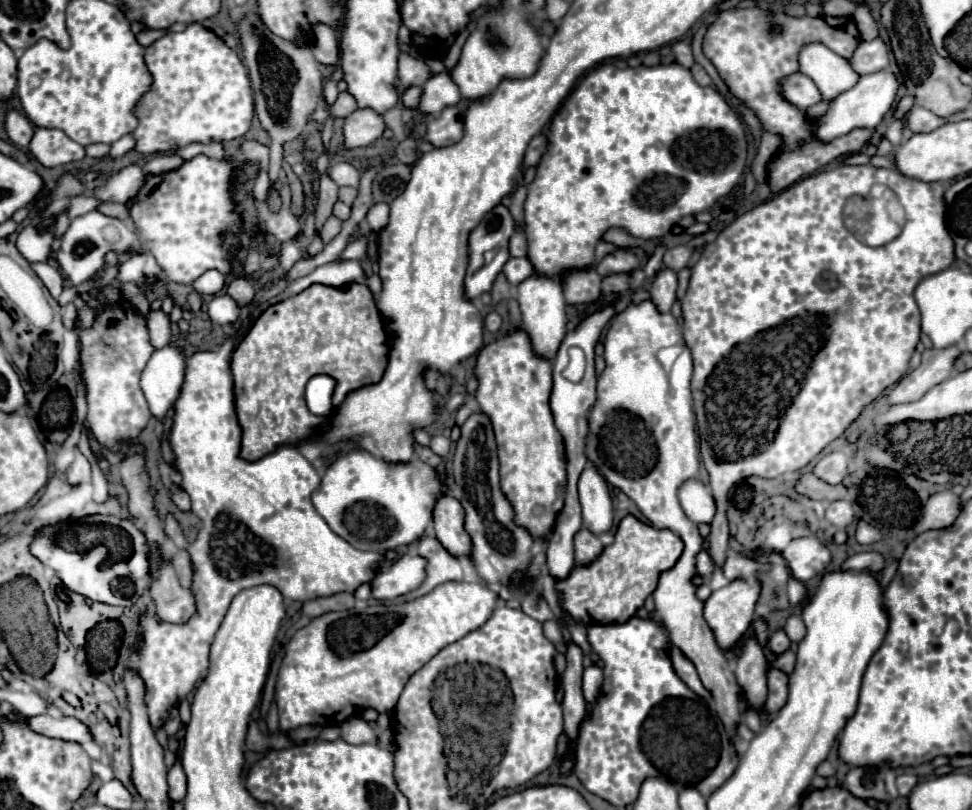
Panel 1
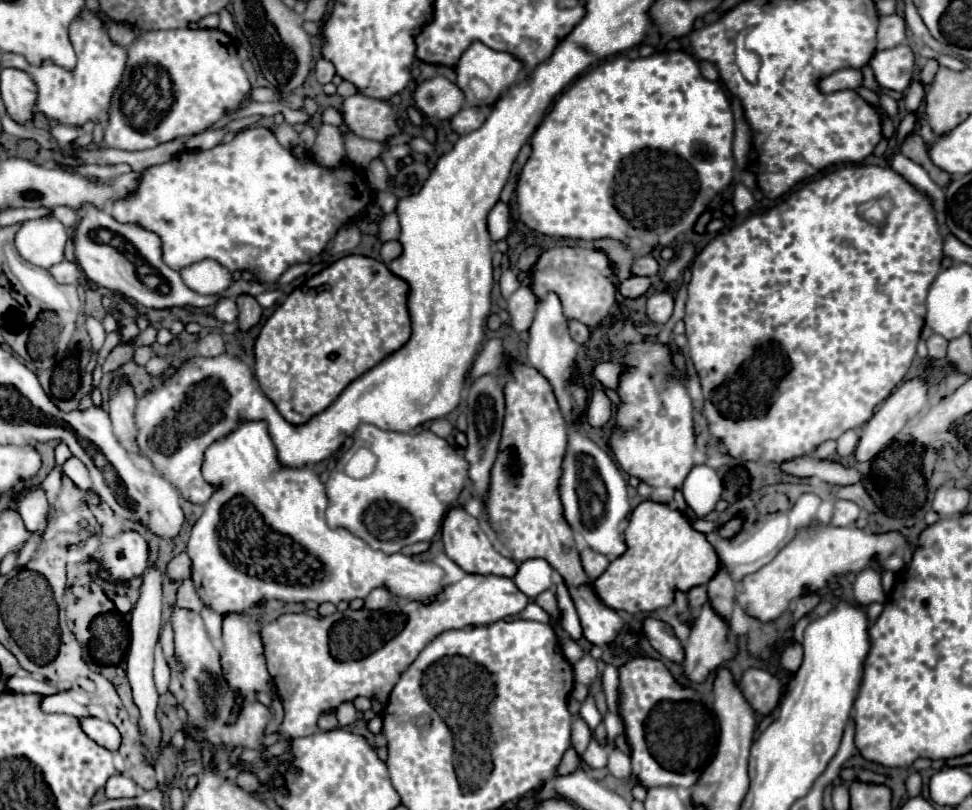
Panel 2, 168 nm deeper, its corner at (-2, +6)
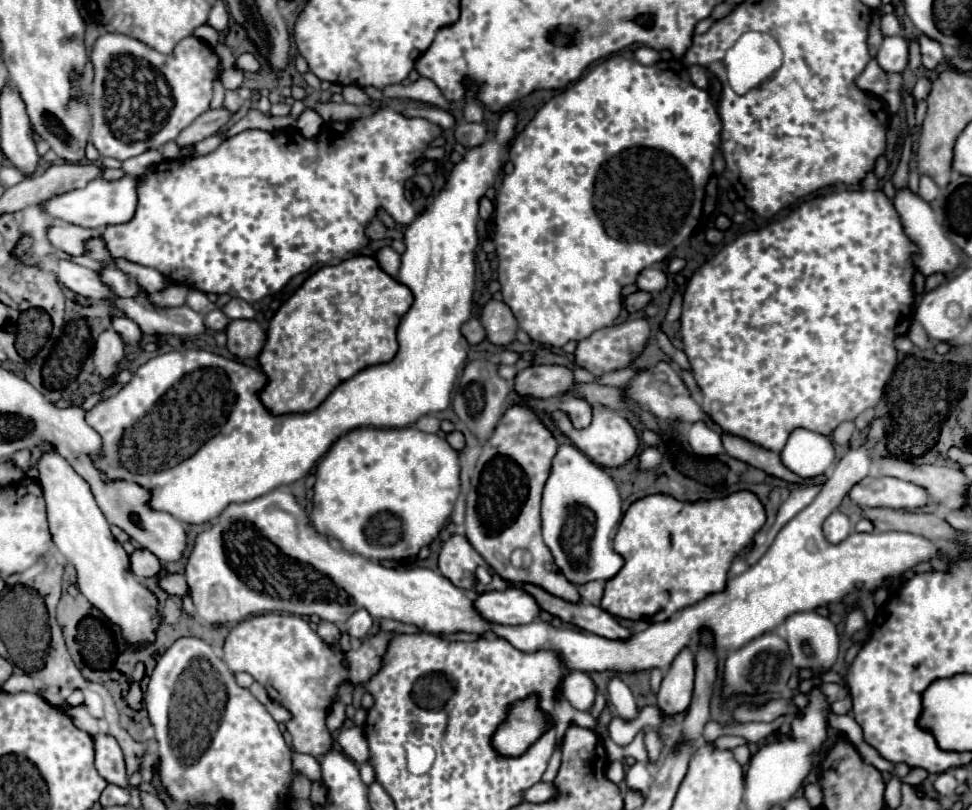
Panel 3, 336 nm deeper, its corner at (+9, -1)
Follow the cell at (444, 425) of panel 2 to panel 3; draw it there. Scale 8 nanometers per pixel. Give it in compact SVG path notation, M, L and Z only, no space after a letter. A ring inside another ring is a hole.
M423 415L421 419L417 419L417 423L413 427L417 427L419 431L425 431L425 433L437 433L439 431L439 419L435 415Z

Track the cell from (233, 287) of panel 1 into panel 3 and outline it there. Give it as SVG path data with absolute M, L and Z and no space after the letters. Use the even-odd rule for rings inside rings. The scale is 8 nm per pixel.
M231 321L225 333L227 349L239 359L257 359L265 345L265 331L257 321Z

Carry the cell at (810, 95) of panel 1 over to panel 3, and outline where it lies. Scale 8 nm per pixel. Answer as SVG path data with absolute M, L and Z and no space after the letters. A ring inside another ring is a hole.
M871 59L865 71L857 77L857 87L875 95L883 95L885 91L899 91L903 83L901 75L885 75L881 67L877 67L877 59Z

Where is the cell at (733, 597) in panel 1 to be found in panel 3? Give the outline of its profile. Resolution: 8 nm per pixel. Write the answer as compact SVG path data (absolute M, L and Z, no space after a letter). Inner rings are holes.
M683 649L667 675L663 677L661 689L657 693L657 707L663 715L677 715L687 711L693 693L693 679L695 679L695 661L693 651Z

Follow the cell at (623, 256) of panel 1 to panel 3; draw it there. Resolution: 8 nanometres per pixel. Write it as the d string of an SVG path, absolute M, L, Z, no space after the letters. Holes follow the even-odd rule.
M649 267L645 271L641 271L639 279L637 279L637 287L641 291L649 291L649 293L659 293L667 287L667 275L663 269L659 267Z

